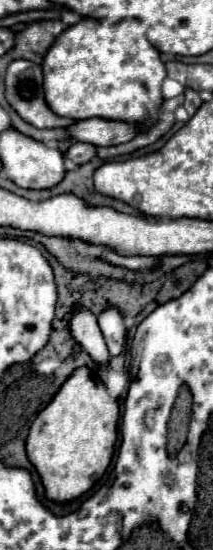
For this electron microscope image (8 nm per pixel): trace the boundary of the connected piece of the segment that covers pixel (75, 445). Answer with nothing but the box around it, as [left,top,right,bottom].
[26,367,120,501]

